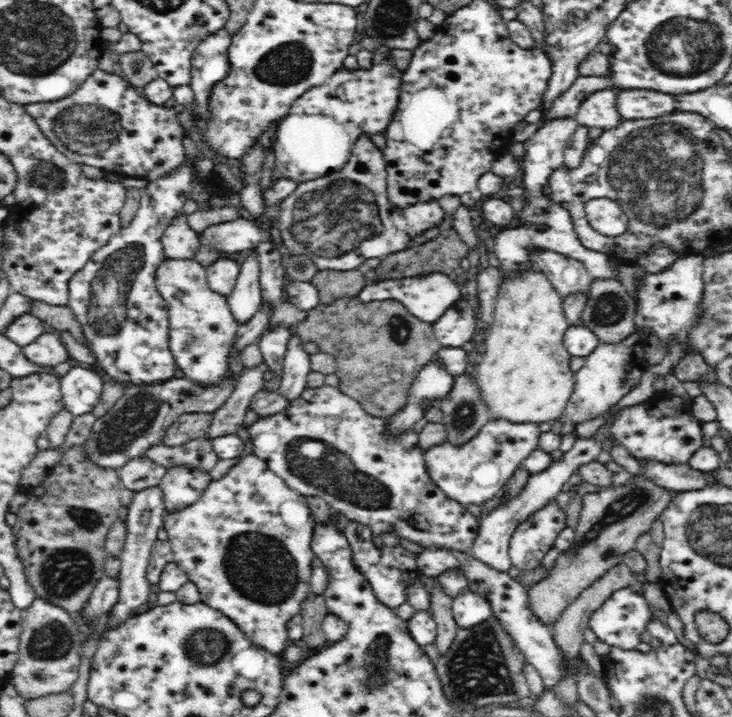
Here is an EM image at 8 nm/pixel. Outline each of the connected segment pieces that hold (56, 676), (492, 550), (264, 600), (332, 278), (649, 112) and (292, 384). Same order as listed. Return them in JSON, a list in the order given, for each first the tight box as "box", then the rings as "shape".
[{"box":[9,598,84,701],"shape":[[[36,598],[21,614],[22,632],[19,636],[18,658],[11,670],[9,684],[26,701],[71,691],[78,680],[81,646],[84,641],[78,630],[76,616],[41,598]]]},{"box":[469,435,603,573],"shape":[[[594,435],[589,439],[577,437],[572,448],[564,453],[559,461],[553,461],[542,472],[531,474],[526,480],[524,488],[514,498],[510,498],[508,502],[492,509],[491,513],[481,518],[477,537],[469,551],[471,556],[496,571],[508,573],[508,570],[513,566],[509,556],[509,544],[516,527],[520,522],[526,521],[532,512],[536,512],[544,505],[551,503],[562,490],[562,486],[568,482],[572,473],[582,465],[596,461],[602,449],[603,445],[596,441]]]},{"box":[163,452,315,655],"shape":[[[252,452],[245,453],[239,462],[233,465],[228,473],[218,480],[212,480],[208,488],[200,495],[200,498],[190,506],[183,508],[180,512],[172,512],[164,515],[163,528],[167,532],[167,540],[171,544],[173,553],[173,562],[184,570],[189,581],[196,584],[200,592],[201,602],[222,612],[232,620],[236,626],[249,638],[252,644],[260,648],[265,648],[272,654],[282,655],[286,648],[289,636],[287,633],[287,624],[294,616],[299,615],[302,610],[303,602],[306,600],[308,593],[311,592],[310,580],[312,578],[312,561],[315,559],[312,551],[312,535],[315,535],[315,526],[312,516],[312,508],[308,507],[308,500],[303,494],[289,487],[282,478],[280,478],[268,465],[260,460]]]},{"box":[310,269,367,305],"shape":[[[362,269],[318,271],[310,282],[318,289],[319,302],[329,305],[336,299],[356,297],[367,285]]]},{"box":[616,89,678,120],"shape":[[[640,89],[618,91],[616,107],[620,118],[638,120],[666,116],[678,105],[674,95]]]},{"box":[278,332,311,401],"shape":[[[295,332],[290,335],[288,340],[288,348],[283,358],[283,375],[281,376],[281,383],[278,392],[289,401],[298,398],[302,391],[307,387],[307,376],[311,371],[311,364],[309,361],[310,355],[304,351],[303,345],[305,342]]]}]

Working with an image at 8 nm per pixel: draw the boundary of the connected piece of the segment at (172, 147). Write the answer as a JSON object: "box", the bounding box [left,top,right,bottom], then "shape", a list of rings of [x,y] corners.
{"box":[23,70,186,182],"shape":[[[95,70],[71,96],[55,102],[26,104],[23,108],[56,149],[60,149],[69,159],[81,165],[88,164],[101,168],[105,173],[144,178],[152,182],[174,172],[185,163],[183,140],[186,135],[178,123],[179,108],[149,102],[119,74]]]}

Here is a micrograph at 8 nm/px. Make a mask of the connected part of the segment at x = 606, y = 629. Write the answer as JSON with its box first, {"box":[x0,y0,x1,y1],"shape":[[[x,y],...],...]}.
{"box":[589,587,654,650],"shape":[[[629,587],[616,590],[609,596],[602,607],[598,608],[591,616],[589,627],[602,642],[624,650],[636,649],[640,644],[640,634],[647,629],[647,625],[654,619],[650,612],[647,600],[635,594]]]}

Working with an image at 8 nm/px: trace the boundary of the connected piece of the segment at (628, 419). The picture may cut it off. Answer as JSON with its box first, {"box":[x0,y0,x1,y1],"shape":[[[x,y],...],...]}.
{"box":[607,393,704,464],"shape":[[[668,393],[666,397],[654,394],[646,401],[620,410],[607,434],[618,440],[637,460],[655,460],[664,464],[684,464],[704,444],[702,421],[691,413],[689,405],[684,403],[682,397]]]}

